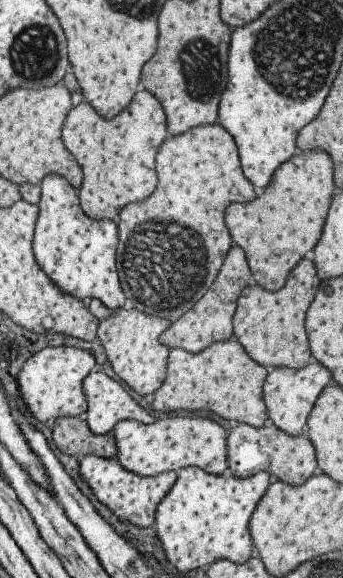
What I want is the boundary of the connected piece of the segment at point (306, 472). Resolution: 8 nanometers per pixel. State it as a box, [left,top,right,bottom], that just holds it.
[226,423,317,486]

